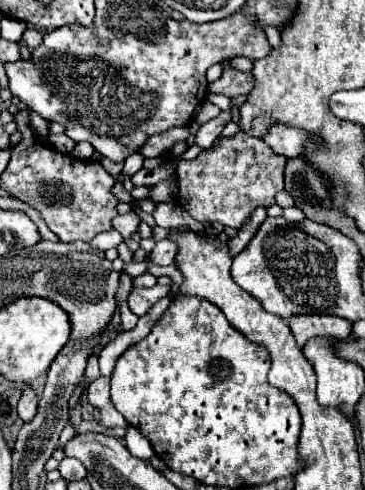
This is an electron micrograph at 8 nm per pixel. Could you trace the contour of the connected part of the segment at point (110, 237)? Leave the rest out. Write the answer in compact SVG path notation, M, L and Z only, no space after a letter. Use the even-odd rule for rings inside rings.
M114 228L112 230L106 230L106 232L100 232L100 234L96 234L88 244L94 248L94 250L102 250L102 252L106 252L106 250L110 250L110 248L116 248L118 244L122 244L122 236L120 236L120 232L116 232Z

